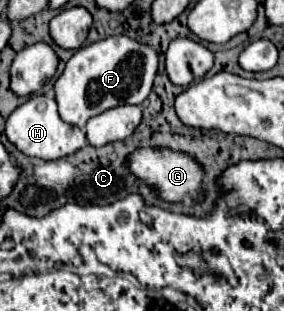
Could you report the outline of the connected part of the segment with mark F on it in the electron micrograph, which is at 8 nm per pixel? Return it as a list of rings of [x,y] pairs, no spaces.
[[[111,36],[79,48],[53,84],[61,120],[83,128],[89,118],[109,108],[121,104],[141,104],[151,92],[157,66],[157,52],[147,44],[131,40],[129,36]]]

